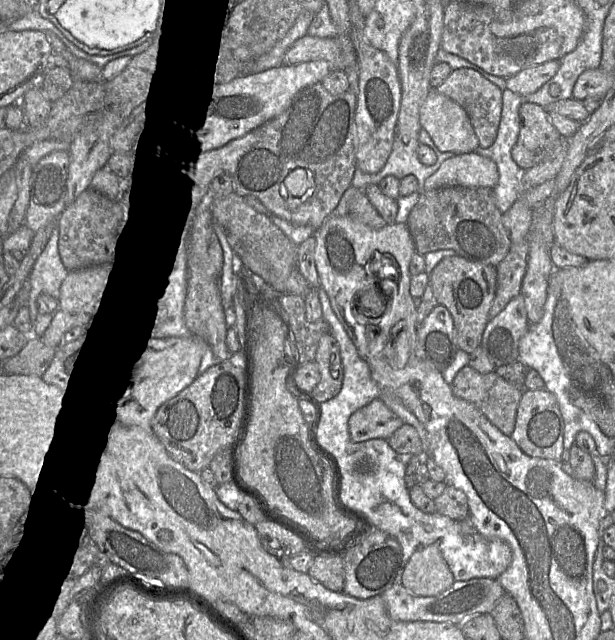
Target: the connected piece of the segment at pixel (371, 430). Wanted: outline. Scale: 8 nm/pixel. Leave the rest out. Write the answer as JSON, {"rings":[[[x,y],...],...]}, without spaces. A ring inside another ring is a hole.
{"rings":[[[380,399],[358,409],[348,420],[350,439],[355,443],[371,439],[387,440],[403,424],[402,419]]]}

